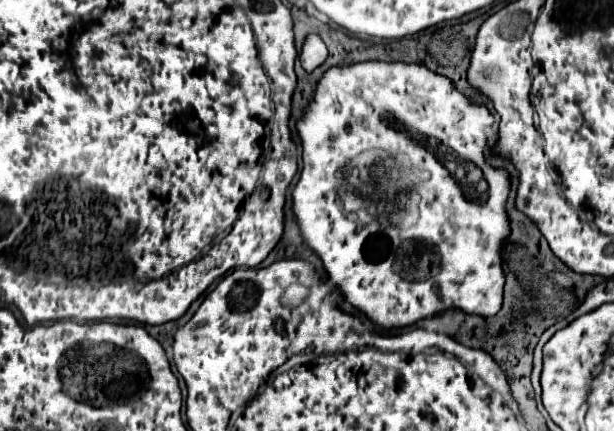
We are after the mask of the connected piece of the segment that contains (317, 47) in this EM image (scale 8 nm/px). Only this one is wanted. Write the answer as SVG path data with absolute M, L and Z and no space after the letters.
M317 34L305 36L299 60L307 72L313 72L317 66L321 66L327 60L327 46L323 44L323 40Z

